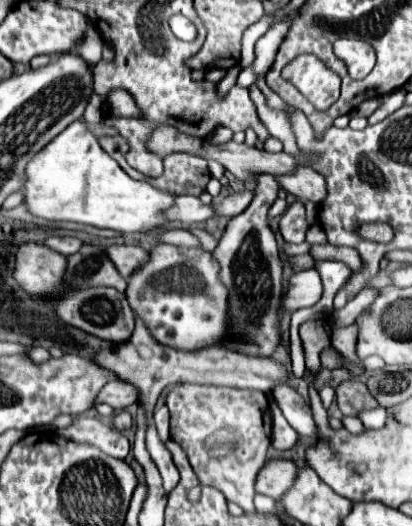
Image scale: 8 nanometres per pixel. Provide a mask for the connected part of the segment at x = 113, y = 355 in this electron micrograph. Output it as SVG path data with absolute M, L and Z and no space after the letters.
M137 320L135 330L131 334L131 340L125 344L119 344L115 348L99 348L91 358L99 368L111 370L119 380L131 382L140 390L141 403L146 411L147 432L146 447L151 459L163 478L163 488L169 492L179 482L179 472L171 460L169 450L159 440L155 422L153 422L153 408L155 408L159 394L163 388L171 384L213 384L213 386L231 386L231 388L253 388L261 392L271 392L275 382L287 382L287 370L283 364L271 360L271 358L259 358L259 356L247 356L241 352L233 352L231 348L207 348L203 352L179 352L175 348L167 348L159 344L157 340L151 340L147 334L147 328Z

